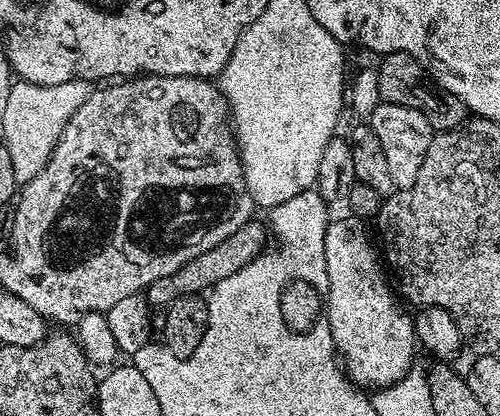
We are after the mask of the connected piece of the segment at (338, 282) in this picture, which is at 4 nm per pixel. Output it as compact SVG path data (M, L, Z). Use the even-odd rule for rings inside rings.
M350 214L344 216L344 220L332 219L325 230L325 262L327 263L325 313L329 330L333 334L335 350L341 357L347 379L363 390L368 390L367 388L382 390L395 383L408 368L412 367L414 360L411 359L414 358L415 352L417 353L415 325L412 317L406 316L399 309L400 301L389 280L387 285L387 280L383 277L384 265L377 252L375 257L375 252L371 249L371 240L363 229L364 221Z

